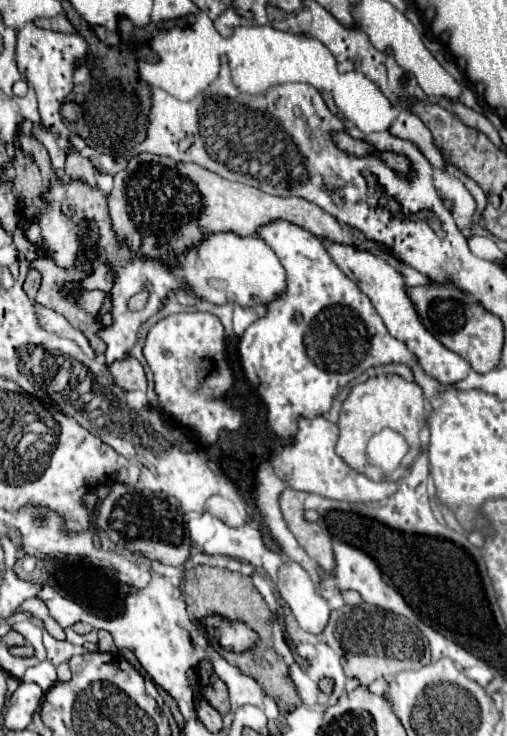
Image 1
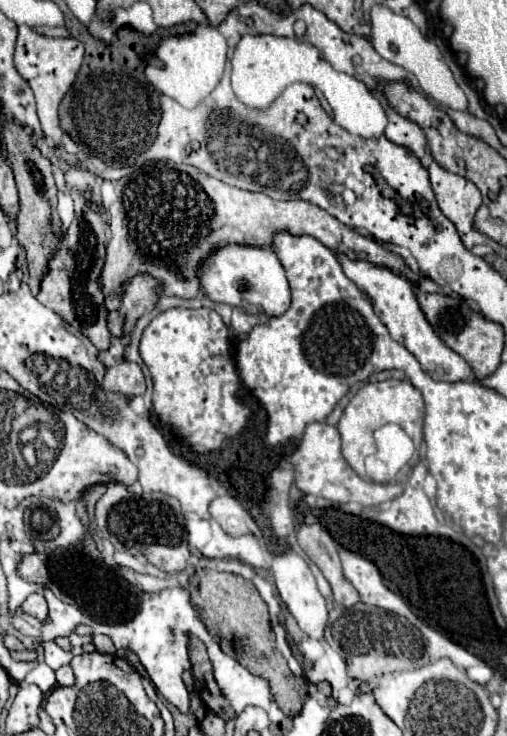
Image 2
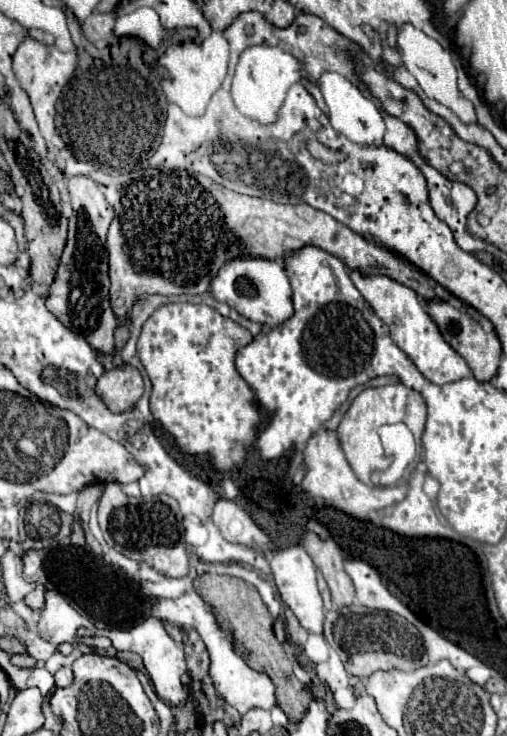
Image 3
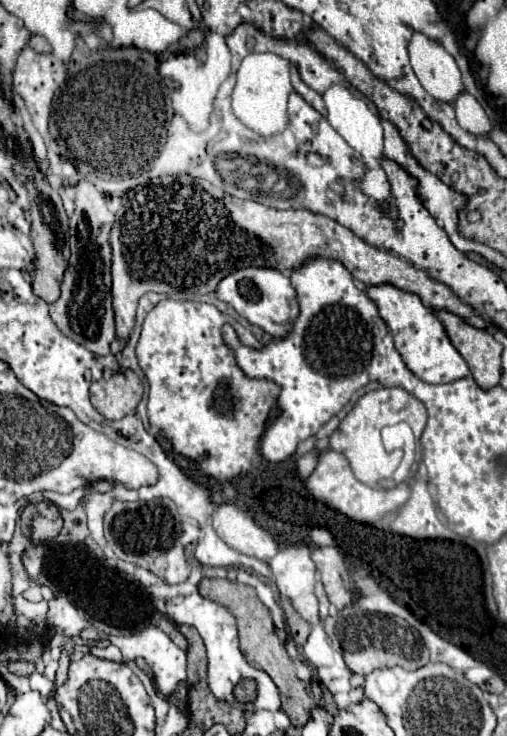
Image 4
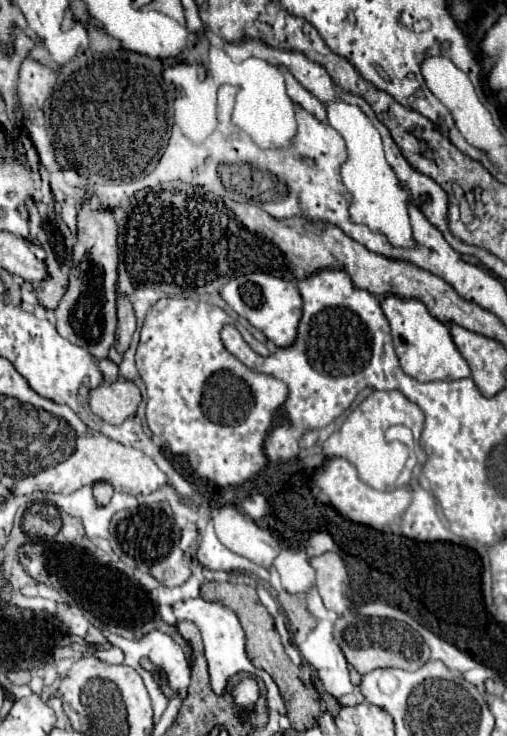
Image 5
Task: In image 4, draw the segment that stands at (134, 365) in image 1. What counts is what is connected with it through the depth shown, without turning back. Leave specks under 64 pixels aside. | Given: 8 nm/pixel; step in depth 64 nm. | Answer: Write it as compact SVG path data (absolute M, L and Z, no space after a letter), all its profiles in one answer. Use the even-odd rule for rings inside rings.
M120 370L108 380L98 380L90 386L90 400L96 410L108 420L118 420L136 412L142 398L142 382L132 370Z

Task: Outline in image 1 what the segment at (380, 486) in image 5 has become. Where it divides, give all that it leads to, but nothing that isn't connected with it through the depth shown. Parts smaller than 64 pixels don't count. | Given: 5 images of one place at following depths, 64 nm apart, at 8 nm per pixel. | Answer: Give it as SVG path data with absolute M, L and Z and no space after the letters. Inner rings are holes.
M380 374L380 376L372 376L366 382L360 382L356 386L352 386L348 398L342 402L340 408L340 438L336 444L336 454L356 472L362 472L374 480L382 478L382 470L378 466L372 466L368 462L368 442L370 438L384 430L384 428L392 428L394 432L402 434L404 440L410 446L410 452L404 458L404 464L412 464L412 460L418 456L420 452L420 426L424 420L426 408L424 408L424 392L416 382L408 382L398 374Z

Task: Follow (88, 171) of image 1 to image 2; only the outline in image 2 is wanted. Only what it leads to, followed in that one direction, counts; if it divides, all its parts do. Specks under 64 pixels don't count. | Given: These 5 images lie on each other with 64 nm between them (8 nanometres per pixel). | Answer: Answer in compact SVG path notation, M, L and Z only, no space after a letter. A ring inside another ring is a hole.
M70 166L70 170L66 172L66 184L70 188L70 194L76 206L76 218L66 232L74 232L74 234L66 234L58 254L52 260L48 260L48 272L42 280L42 286L36 298L44 306L54 310L58 316L62 316L72 328L86 334L98 350L108 350L110 346L110 332L106 326L108 312L104 308L104 296L98 284L98 276L106 256L108 212L102 206L100 186L96 184L94 174L90 174L80 166ZM90 204L100 204L100 206L94 208Z

